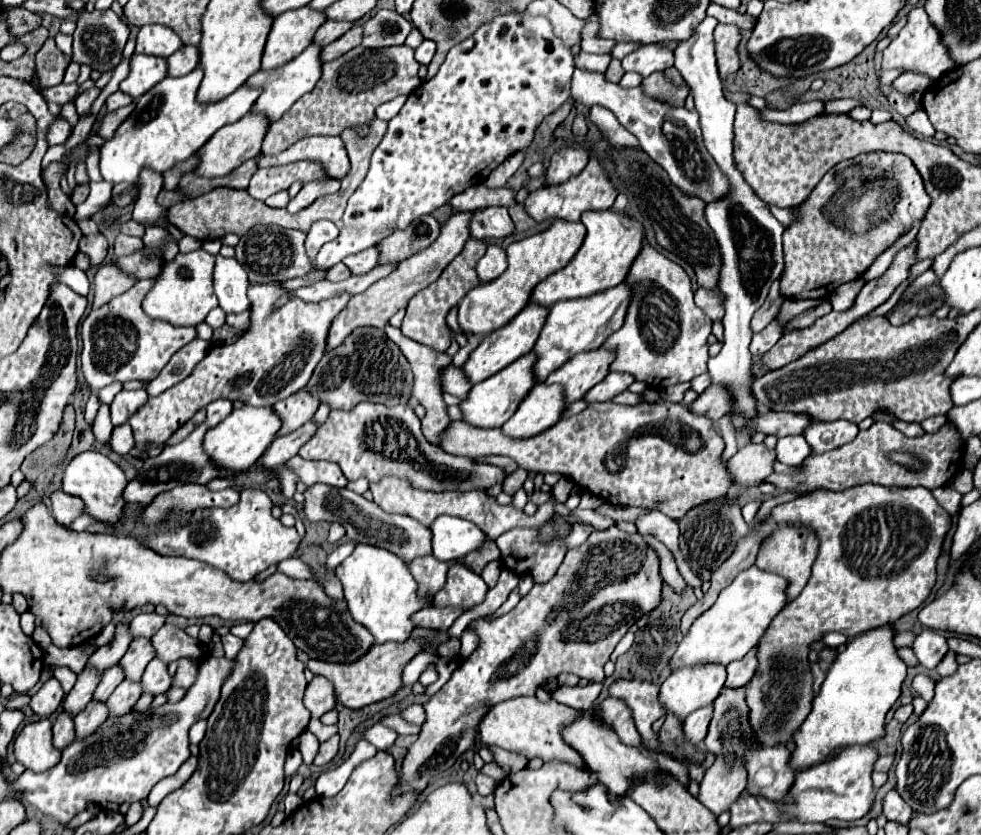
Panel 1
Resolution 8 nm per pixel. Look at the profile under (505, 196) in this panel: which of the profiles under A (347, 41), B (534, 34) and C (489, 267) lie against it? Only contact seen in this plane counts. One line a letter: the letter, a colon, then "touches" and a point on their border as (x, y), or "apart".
A: apart
B: touches (464, 190)
C: apart

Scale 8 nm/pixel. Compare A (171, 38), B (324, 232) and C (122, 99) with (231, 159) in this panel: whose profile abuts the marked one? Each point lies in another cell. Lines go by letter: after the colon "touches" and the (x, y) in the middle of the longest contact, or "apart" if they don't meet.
A: apart
B: apart
C: apart

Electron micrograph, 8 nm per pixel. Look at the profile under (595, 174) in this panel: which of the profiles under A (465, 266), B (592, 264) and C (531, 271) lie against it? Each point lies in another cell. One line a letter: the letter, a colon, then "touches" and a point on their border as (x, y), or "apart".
A: apart
B: touches (594, 210)
C: touches (565, 220)

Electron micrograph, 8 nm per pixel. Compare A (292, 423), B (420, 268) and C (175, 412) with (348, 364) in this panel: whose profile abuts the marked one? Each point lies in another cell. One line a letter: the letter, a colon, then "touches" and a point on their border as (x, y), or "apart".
A: touches (314, 394)
B: touches (352, 332)
C: touches (315, 368)

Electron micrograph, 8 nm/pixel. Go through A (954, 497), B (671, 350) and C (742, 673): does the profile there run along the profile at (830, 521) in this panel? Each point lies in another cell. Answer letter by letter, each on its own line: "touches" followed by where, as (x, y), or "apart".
A: touches (940, 504)
B: apart
C: touches (756, 666)

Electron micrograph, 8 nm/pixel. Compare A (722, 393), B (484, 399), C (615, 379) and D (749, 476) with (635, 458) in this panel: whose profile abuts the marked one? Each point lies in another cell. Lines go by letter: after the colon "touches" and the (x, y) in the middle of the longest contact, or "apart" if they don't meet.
A: touches (702, 415)
B: touches (480, 427)
C: touches (599, 401)
D: touches (732, 479)

